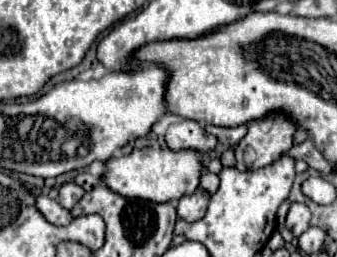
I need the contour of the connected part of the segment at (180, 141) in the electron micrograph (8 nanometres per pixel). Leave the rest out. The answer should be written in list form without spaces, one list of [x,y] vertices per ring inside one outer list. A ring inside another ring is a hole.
[[[183,119],[179,123],[169,125],[165,133],[165,141],[167,141],[167,147],[173,151],[197,149],[201,153],[211,151],[217,143],[213,135],[209,135],[197,121],[191,121],[191,119]]]

